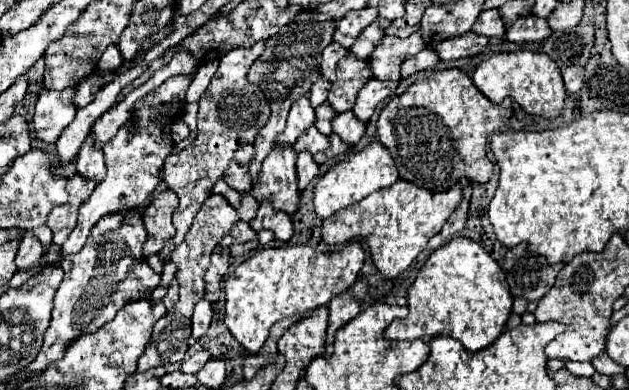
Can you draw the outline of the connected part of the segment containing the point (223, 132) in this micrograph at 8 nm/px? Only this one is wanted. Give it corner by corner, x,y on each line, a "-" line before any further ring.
263,41
247,49
245,47
231,49
227,55
221,57
219,69
213,75
207,91
203,93
199,101
199,113
197,113
199,125
197,125
195,141
189,147
181,149
179,153
171,153
163,163
163,169
161,169
163,181
167,183
169,189
173,189
179,195
179,207
175,209
175,215
173,215
173,225
177,229
177,235
171,241
167,241
159,253
165,263
169,261
169,253
185,239
193,223
193,217
197,215
203,201
211,195
213,185
225,173
237,145
253,143
255,133
269,119
269,113
271,113
269,103
263,97
259,97
259,91
251,83
247,83
247,77
245,77
247,69
253,65
253,61
261,53
263,53

